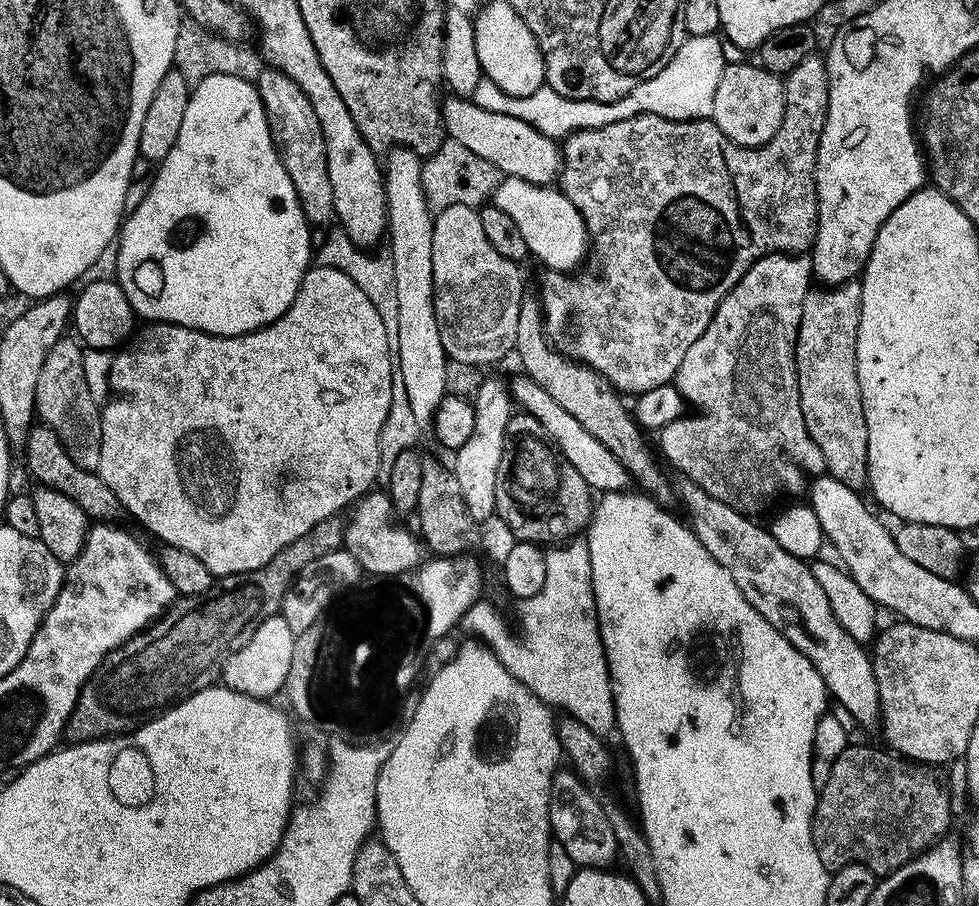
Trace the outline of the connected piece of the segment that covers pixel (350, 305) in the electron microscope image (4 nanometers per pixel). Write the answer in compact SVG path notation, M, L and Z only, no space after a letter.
M319 266L309 267L308 271L304 273L298 294L286 310L286 314L279 316L273 324L259 328L256 332L247 332L244 336L211 336L193 328L183 328L177 324L161 324L159 322L148 322L143 326L145 328L141 327L127 341L126 346L121 347L112 358L112 369L110 370L112 397L103 405L100 417L102 422L102 458L98 471L102 482L106 482L106 486L110 486L110 490L114 490L121 509L127 515L129 512L138 523L145 524L161 540L159 542L161 545L184 548L190 554L194 554L194 558L198 558L202 562L202 566L209 568L213 577L216 578L258 570L262 566L266 566L270 562L270 558L274 558L274 554L278 554L278 550L290 546L290 542L294 542L294 538L302 538L302 534L306 534L314 526L318 526L318 522L322 522L322 518L330 518L343 513L344 507L347 509L349 506L355 505L356 501L375 485L372 483L377 483L380 474L380 431L386 422L386 414L390 414L390 398L392 397L392 381L394 379L394 345L386 338L386 326L382 326L382 318L378 318L378 310L374 310L374 302L370 302L370 298L366 298L366 294L362 294L362 290L358 290L358 286L354 286L354 282L350 282L350 278L346 278L346 274L342 274L342 270Z

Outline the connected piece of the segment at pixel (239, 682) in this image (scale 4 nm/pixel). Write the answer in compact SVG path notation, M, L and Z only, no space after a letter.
M277 614L263 620L252 631L252 637L243 641L225 660L222 673L223 687L252 696L255 700L272 698L272 695L276 691L279 693L287 682L296 637L297 633L290 630L283 615Z

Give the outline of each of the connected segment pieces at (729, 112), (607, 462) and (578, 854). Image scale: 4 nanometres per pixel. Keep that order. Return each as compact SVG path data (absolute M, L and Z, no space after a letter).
M756 62L729 63L722 78L718 78L718 90L714 90L710 119L735 144L740 144L743 148L761 148L770 142L770 138L774 138L774 134L778 134L778 126L782 126L785 99L786 84L781 77L767 72Z
M523 374L517 376L517 380L510 384L513 401L523 411L538 418L538 422L542 422L546 434L550 434L552 441L558 445L564 459L572 463L578 474L582 474L582 478L586 478L589 488L600 494L625 491L629 487L630 477L622 462L618 462L618 458L614 458L614 454L610 454L610 450L606 450L606 446L602 446L602 442L598 442L598 438L594 438L594 434L590 434L590 430L586 430L586 426L582 426L578 418L574 418L574 414L568 413L563 406L558 406L558 402L554 402L554 398L550 398L550 394L546 394L546 390L538 386L538 382Z
M557 771L551 782L550 822L553 839L580 868L608 870L617 863L619 848L614 830L606 818L604 804L595 796L595 791L573 771Z

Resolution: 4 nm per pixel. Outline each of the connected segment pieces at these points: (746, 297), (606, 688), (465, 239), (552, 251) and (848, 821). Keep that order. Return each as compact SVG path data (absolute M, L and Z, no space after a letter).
M766 254L762 259L754 261L750 270L746 270L744 277L720 299L710 326L706 326L702 338L698 338L698 342L694 342L694 346L690 346L690 350L686 350L686 358L682 358L682 366L678 366L676 371L674 381L676 388L684 395L685 401L691 407L693 404L700 413L697 416L682 415L674 422L670 422L670 426L660 429L658 433L660 448L664 451L665 458L681 472L679 475L683 479L693 480L698 486L702 486L702 490L706 490L706 494L718 498L718 502L745 514L757 514L756 512L762 511L771 500L778 499L783 492L788 496L796 496L801 491L801 495L806 488L804 472L809 472L809 477L812 478L823 476L826 472L822 450L818 448L818 442L814 442L814 438L806 430L806 422L802 418L802 406L798 394L798 374L796 373L796 339L798 338L799 323L802 322L802 302L813 284L811 255Z
M572 538L545 551L546 582L534 598L519 601L524 623L521 646L524 648L525 684L540 688L540 699L563 710L596 736L608 738L616 728L616 698L600 637L596 599L592 589L590 550L580 538Z
M450 206L449 208L439 209L435 213L433 224L433 308L436 311L438 330L441 332L442 346L448 360L457 360L458 362L470 362L487 366L487 364L496 364L503 358L507 352L511 353L516 347L516 335L518 334L518 314L520 313L520 304L526 295L524 289L524 280L520 277L521 265L515 260L502 258L494 246L490 246L490 238L486 238L486 233L482 230L482 218L476 208L470 206Z
M509 176L496 185L490 200L495 208L506 210L506 214L514 218L522 238L526 238L529 253L537 256L547 269L568 274L571 268L583 262L587 252L589 255L588 228L580 217L580 211L565 198L559 187L531 184L522 178Z
M853 743L838 754L826 786L818 790L812 815L812 837L814 850L818 850L818 858L822 858L822 866L826 866L829 873L851 864L861 864L883 878L920 853L927 852L947 833L944 831L948 828L948 796L928 773L931 771L884 752Z

